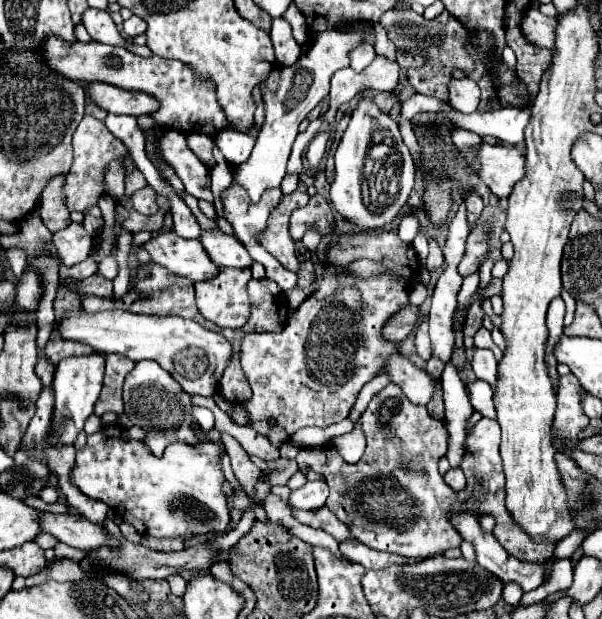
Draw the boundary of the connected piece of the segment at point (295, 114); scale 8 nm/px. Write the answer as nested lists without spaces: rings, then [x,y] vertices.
[[[374,27],[356,29],[356,33],[344,31],[324,31],[320,33],[312,47],[290,67],[276,65],[270,75],[260,83],[260,93],[264,101],[264,125],[258,133],[256,145],[246,163],[238,165],[236,181],[244,185],[252,201],[258,201],[264,189],[280,187],[282,177],[286,175],[286,163],[292,151],[292,143],[298,135],[298,125],[308,117],[308,113],[328,95],[332,75],[350,65],[350,51],[362,43],[374,45],[376,33]]]

